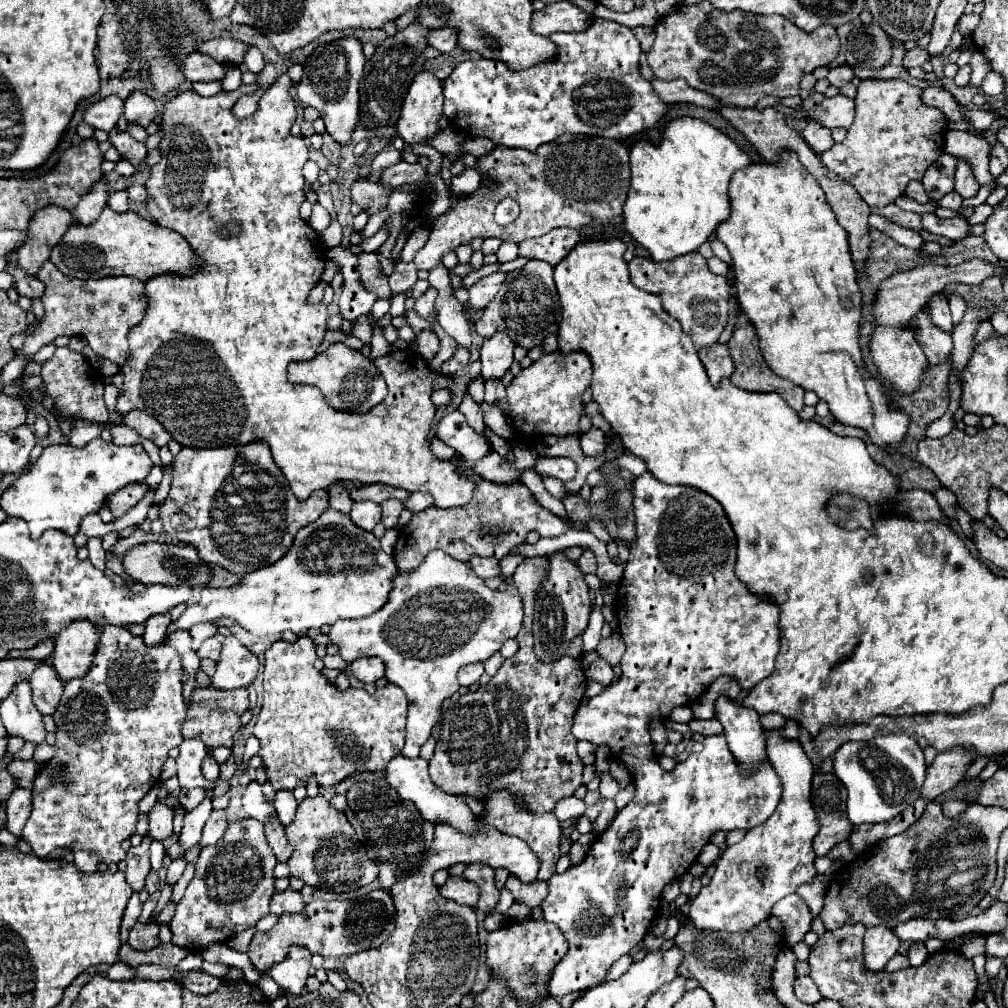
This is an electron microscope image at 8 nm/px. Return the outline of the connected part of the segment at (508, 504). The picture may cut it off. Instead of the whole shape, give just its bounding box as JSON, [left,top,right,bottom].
[394,481,570,571]

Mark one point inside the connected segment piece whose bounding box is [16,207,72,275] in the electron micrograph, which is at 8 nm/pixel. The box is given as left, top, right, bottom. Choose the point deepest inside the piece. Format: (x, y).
(49, 224)

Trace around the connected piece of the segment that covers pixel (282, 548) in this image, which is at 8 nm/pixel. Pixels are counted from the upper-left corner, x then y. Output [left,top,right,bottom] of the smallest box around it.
[160,441,328,573]

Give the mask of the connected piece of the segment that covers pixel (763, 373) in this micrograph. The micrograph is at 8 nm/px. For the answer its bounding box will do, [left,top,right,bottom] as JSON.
[728,311,804,411]

